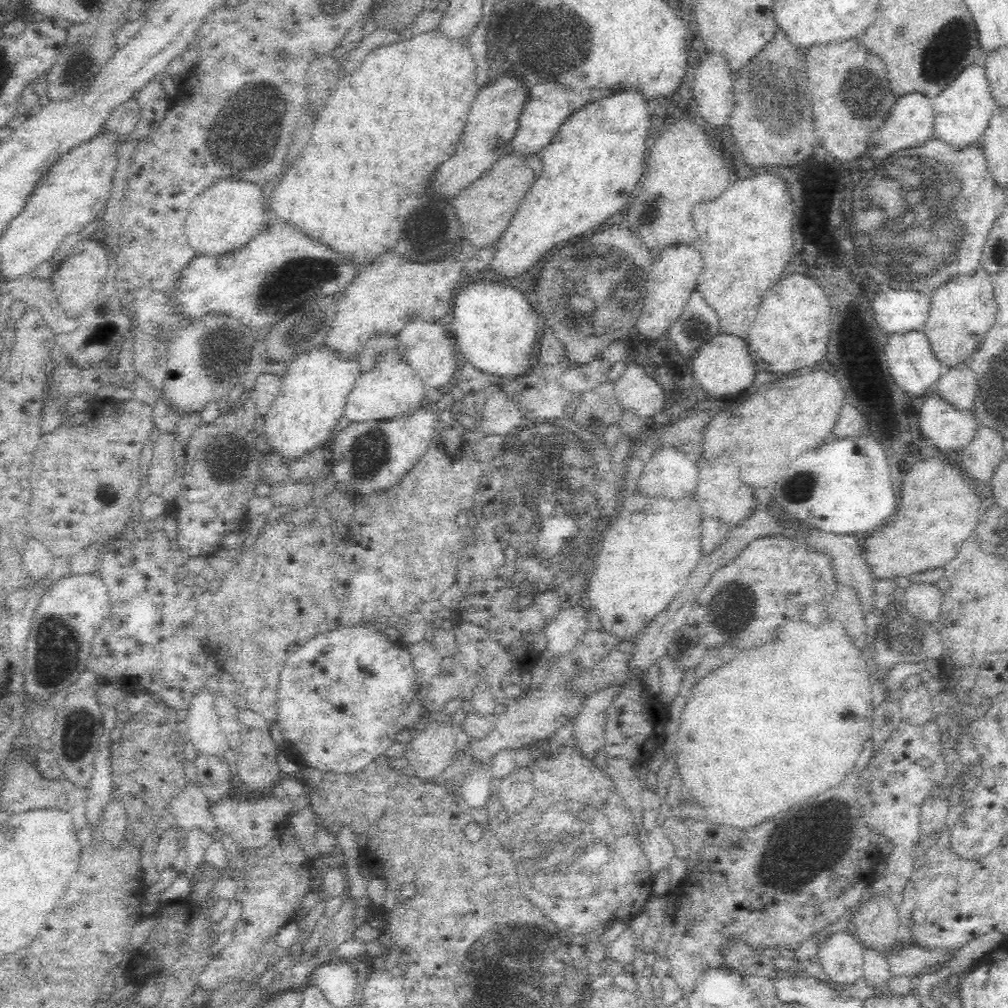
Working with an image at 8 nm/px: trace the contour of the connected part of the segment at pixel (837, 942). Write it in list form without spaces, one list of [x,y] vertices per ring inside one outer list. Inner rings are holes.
[[[851,926],[843,930],[834,930],[830,934],[824,934],[822,938],[818,938],[816,942],[816,954],[811,960],[820,963],[827,980],[834,984],[854,984],[858,978],[862,978],[862,950],[864,942],[858,938]]]

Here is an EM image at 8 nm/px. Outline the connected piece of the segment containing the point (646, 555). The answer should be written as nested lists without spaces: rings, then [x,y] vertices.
[[[624,494],[614,524],[604,531],[598,548],[598,566],[585,598],[594,618],[622,641],[641,630],[652,616],[666,610],[686,586],[702,558],[702,512],[692,494],[672,500],[668,496]]]

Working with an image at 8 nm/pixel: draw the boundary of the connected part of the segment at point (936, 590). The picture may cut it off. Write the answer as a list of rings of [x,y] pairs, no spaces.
[[[911,582],[901,591],[910,612],[920,618],[936,620],[944,596],[944,584]]]

